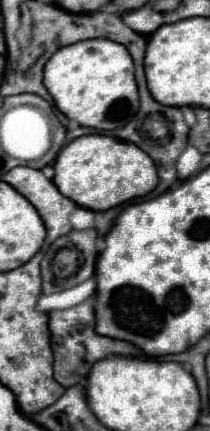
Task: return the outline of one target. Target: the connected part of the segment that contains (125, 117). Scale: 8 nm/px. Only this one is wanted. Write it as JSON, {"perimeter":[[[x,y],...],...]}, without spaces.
{"perimeter":[[[82,40],[70,46],[60,48],[44,66],[44,86],[54,98],[56,108],[70,120],[76,120],[80,126],[96,130],[116,130],[126,126],[138,112],[138,86],[134,80],[134,64],[128,50],[122,44],[112,40]]]}

